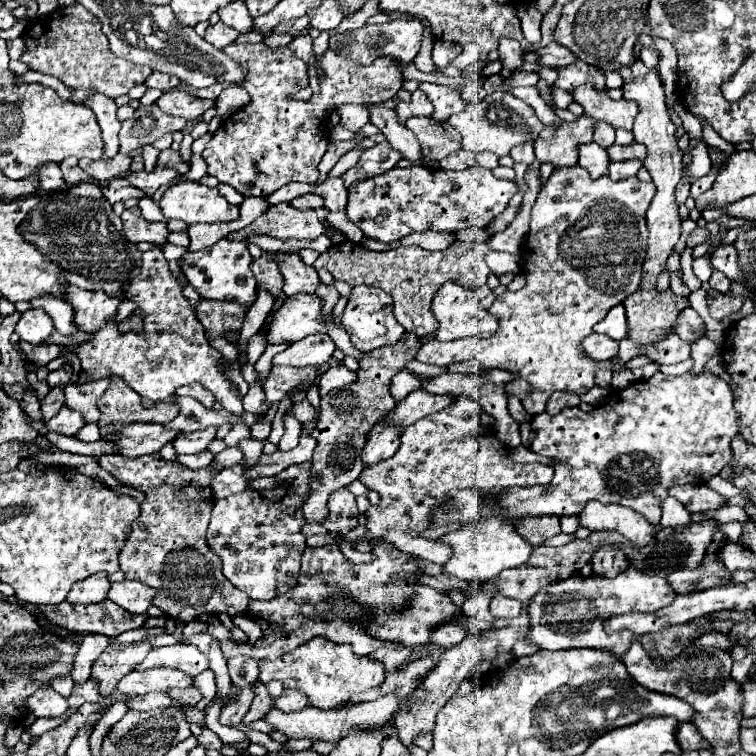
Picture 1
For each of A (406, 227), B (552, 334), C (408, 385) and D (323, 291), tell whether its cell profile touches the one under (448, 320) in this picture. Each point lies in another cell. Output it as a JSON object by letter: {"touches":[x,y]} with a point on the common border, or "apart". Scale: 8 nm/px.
{"A":"apart","B":{"touches":[473,336]},"C":"apart","D":"apart"}

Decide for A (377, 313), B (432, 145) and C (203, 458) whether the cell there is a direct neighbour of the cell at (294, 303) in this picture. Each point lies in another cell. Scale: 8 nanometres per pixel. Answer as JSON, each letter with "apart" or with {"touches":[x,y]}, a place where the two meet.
{"A":{"touches":[350,338]},"B":"apart","C":"apart"}

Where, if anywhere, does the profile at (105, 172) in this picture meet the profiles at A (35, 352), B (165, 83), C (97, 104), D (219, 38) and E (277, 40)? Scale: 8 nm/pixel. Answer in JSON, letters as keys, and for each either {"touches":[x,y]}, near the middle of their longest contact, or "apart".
{"A":"apart","B":"apart","C":{"touches":[110,159]},"D":"apart","E":"apart"}

